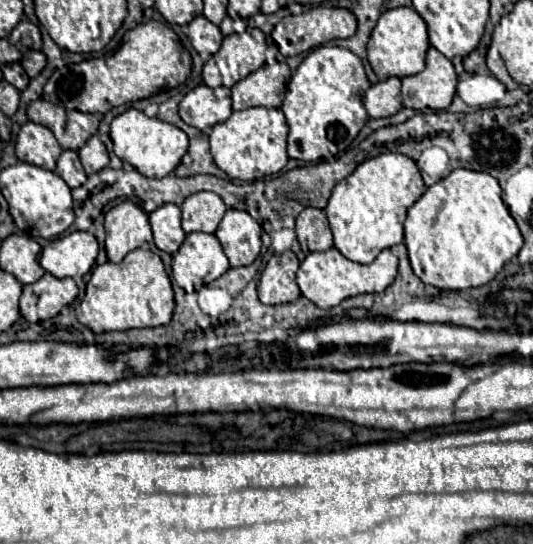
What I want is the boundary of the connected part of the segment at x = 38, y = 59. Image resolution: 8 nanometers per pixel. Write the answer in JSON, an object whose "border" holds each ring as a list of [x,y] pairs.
{"border":[[[25,51],[21,59],[21,67],[29,77],[37,77],[45,67],[45,55],[41,51]]]}

